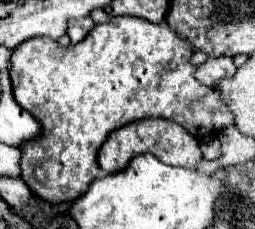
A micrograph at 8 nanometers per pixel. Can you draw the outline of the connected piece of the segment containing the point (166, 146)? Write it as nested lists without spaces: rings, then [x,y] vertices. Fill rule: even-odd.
[[[144,118],[114,130],[98,152],[98,164],[106,174],[114,174],[126,168],[134,156],[148,154],[148,152],[154,154],[164,164],[180,166],[180,168],[196,168],[196,164],[202,160],[202,150],[198,148],[198,142],[188,134],[186,128],[164,118]]]

